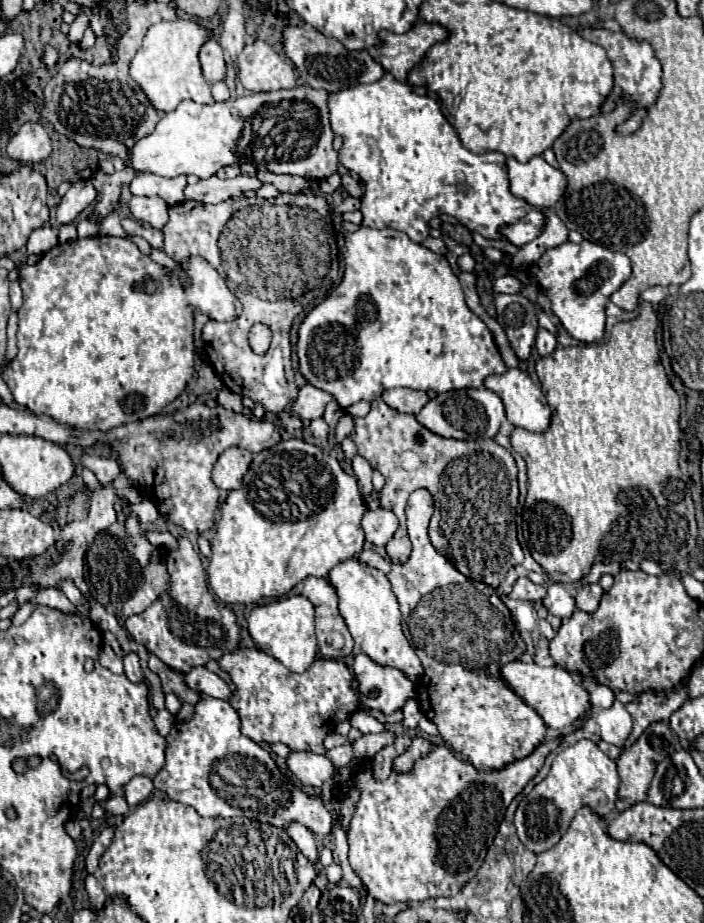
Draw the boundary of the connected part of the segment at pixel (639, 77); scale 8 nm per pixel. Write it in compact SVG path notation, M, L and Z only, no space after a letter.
M578 28L578 32L580 32L586 40L590 40L590 42L602 46L602 48L608 52L608 58L610 58L612 64L614 64L614 90L612 90L610 98L614 98L614 96L618 96L618 94L624 94L624 100L634 100L636 106L638 106L636 112L632 114L632 118L630 118L626 124L622 124L618 130L620 130L622 134L634 132L634 130L640 126L640 122L642 122L642 116L644 116L646 106L650 106L650 104L656 100L658 90L660 90L660 86L662 86L662 84L660 84L660 74L662 74L660 62L654 58L654 52L652 52L650 44L648 44L648 42L630 40L624 32L592 30L592 28L588 28L588 30Z

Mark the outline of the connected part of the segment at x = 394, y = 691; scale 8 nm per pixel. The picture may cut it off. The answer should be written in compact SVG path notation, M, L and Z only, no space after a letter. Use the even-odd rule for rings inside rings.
M364 652L354 656L352 664L354 676L360 688L359 702L361 708L382 710L384 714L392 714L394 710L402 708L406 700L414 698L414 682L408 680L400 670L392 666L382 666L374 662ZM372 690L378 694L372 696Z

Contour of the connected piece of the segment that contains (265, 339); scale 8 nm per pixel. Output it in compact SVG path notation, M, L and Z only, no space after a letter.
M254 324L252 330L250 330L250 346L256 354L266 354L268 352L268 346L270 346L270 338L272 338L272 332L266 324Z

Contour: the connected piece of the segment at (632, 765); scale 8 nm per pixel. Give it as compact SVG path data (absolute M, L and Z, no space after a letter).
M654 722L646 728L646 732L628 750L622 752L622 756L616 760L618 776L620 776L620 790L618 790L618 800L616 800L618 812L628 810L630 806L646 800L646 792L648 792L652 776L654 776L654 764L658 764L666 756L674 754L676 750L678 750L678 740L674 736L674 732L670 730L670 726L666 722Z

